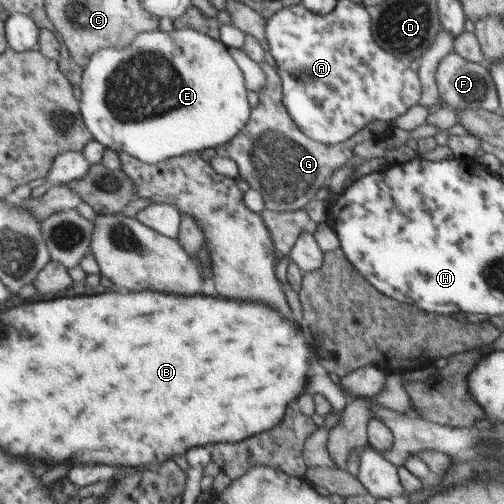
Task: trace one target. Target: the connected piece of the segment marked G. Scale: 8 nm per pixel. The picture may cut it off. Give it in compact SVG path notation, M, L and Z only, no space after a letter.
M264 61L260 64L266 86L258 92L260 103L251 110L247 126L227 144L216 147L217 156L230 158L237 162L240 177L248 183L250 189L262 192L264 207L272 212L291 212L305 209L306 204L314 199L321 187L330 182L334 170L345 165L346 160L352 158L354 146L378 138L380 134L386 138L388 124L373 121L339 144L322 144L308 138L304 132L292 121L288 110L284 107L282 80L277 72Z

